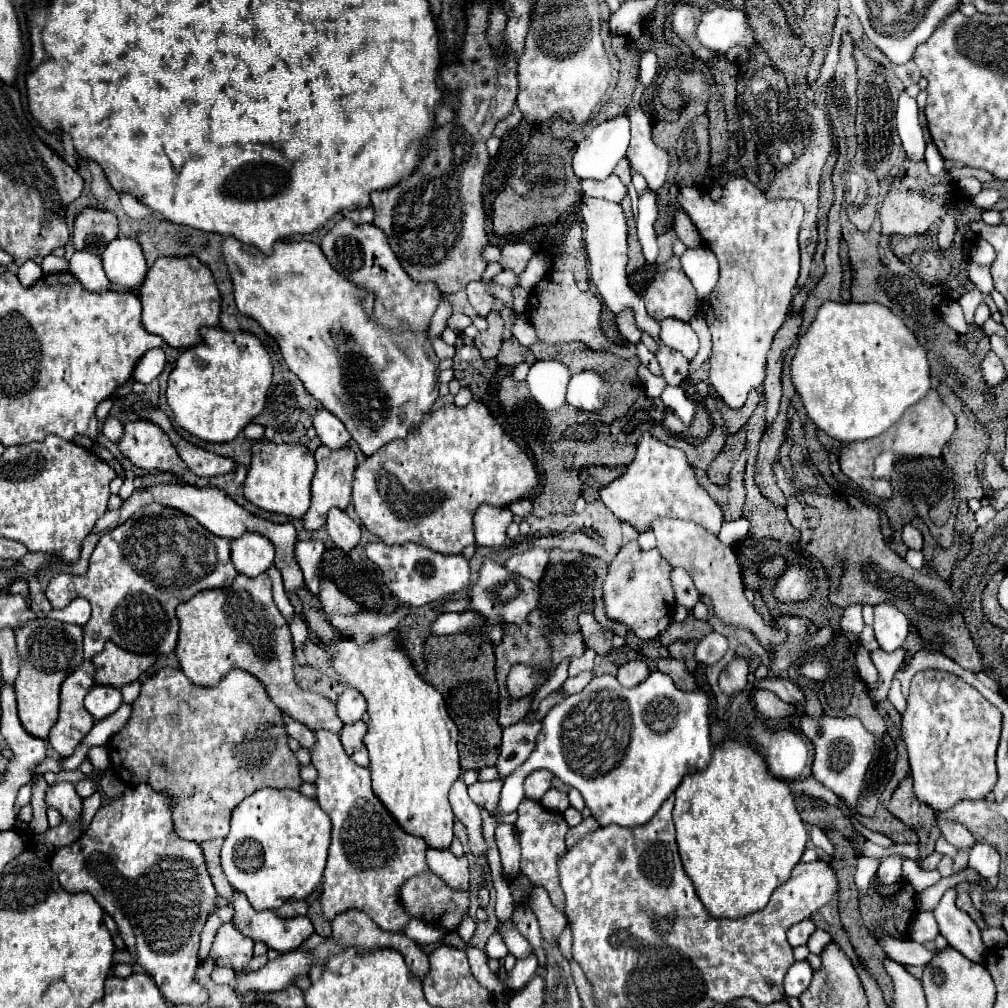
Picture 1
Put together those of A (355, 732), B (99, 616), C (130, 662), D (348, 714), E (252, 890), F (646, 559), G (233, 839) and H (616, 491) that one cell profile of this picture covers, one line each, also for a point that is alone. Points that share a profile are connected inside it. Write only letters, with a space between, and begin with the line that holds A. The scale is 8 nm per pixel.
A
B
C
D
E G
F
H

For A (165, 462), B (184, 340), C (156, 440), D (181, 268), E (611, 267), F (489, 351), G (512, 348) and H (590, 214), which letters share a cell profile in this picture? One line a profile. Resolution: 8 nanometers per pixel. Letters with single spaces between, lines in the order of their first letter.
A C
B D
E H
F
G

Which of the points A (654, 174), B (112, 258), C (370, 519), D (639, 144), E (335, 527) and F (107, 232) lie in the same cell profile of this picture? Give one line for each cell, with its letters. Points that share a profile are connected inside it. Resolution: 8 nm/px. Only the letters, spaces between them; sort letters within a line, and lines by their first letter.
A D
B
C
E
F

